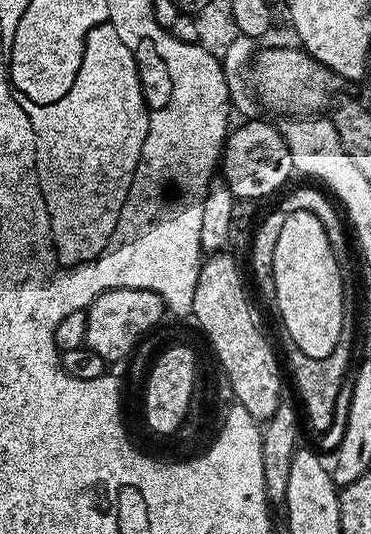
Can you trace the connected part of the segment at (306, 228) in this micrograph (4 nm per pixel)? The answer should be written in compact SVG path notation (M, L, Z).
M307 211L289 212L281 220L279 236L276 237L274 261L276 311L282 318L282 327L286 330L285 338L295 343L304 355L323 359L336 349L336 341L340 341L340 329L344 318L344 301L342 300L342 274L340 265L332 253L332 245L328 241L328 233L320 221Z

